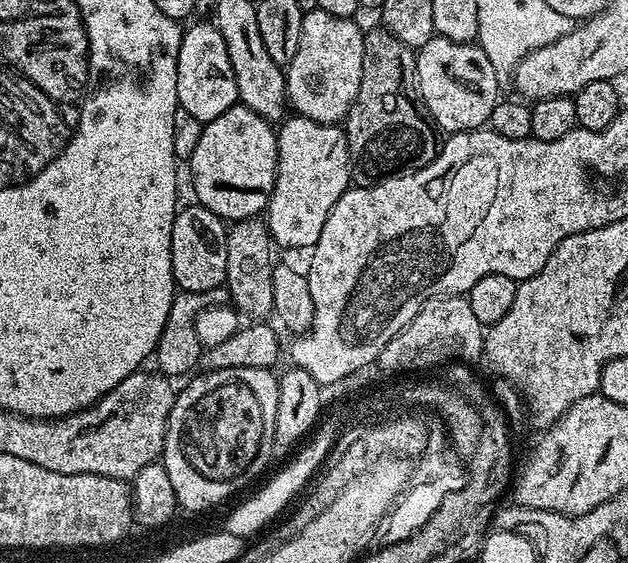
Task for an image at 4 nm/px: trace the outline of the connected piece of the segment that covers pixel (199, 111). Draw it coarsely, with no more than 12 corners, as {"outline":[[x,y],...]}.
{"outline":[[214,22],[183,32],[179,105],[203,124],[240,102]]}

